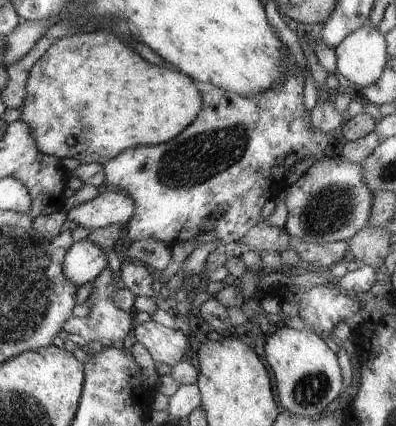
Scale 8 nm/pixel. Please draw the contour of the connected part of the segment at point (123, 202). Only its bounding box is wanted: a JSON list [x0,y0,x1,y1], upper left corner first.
[64,188,136,229]

